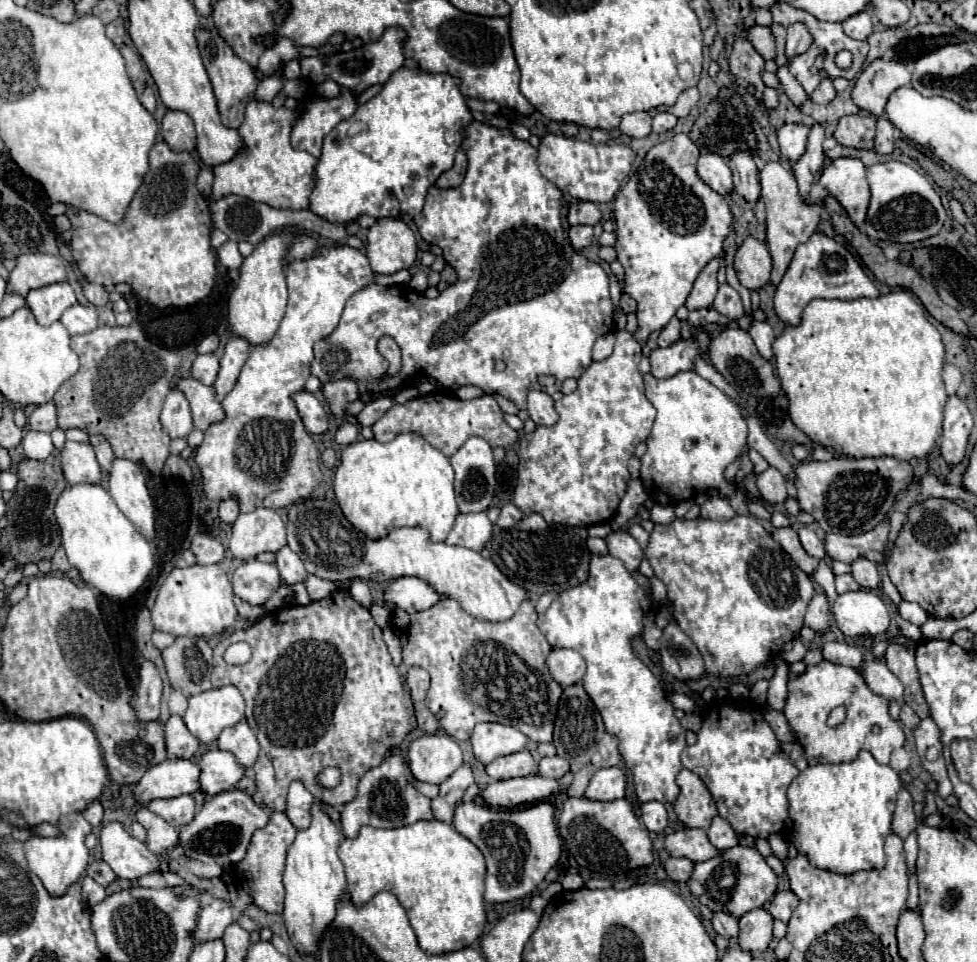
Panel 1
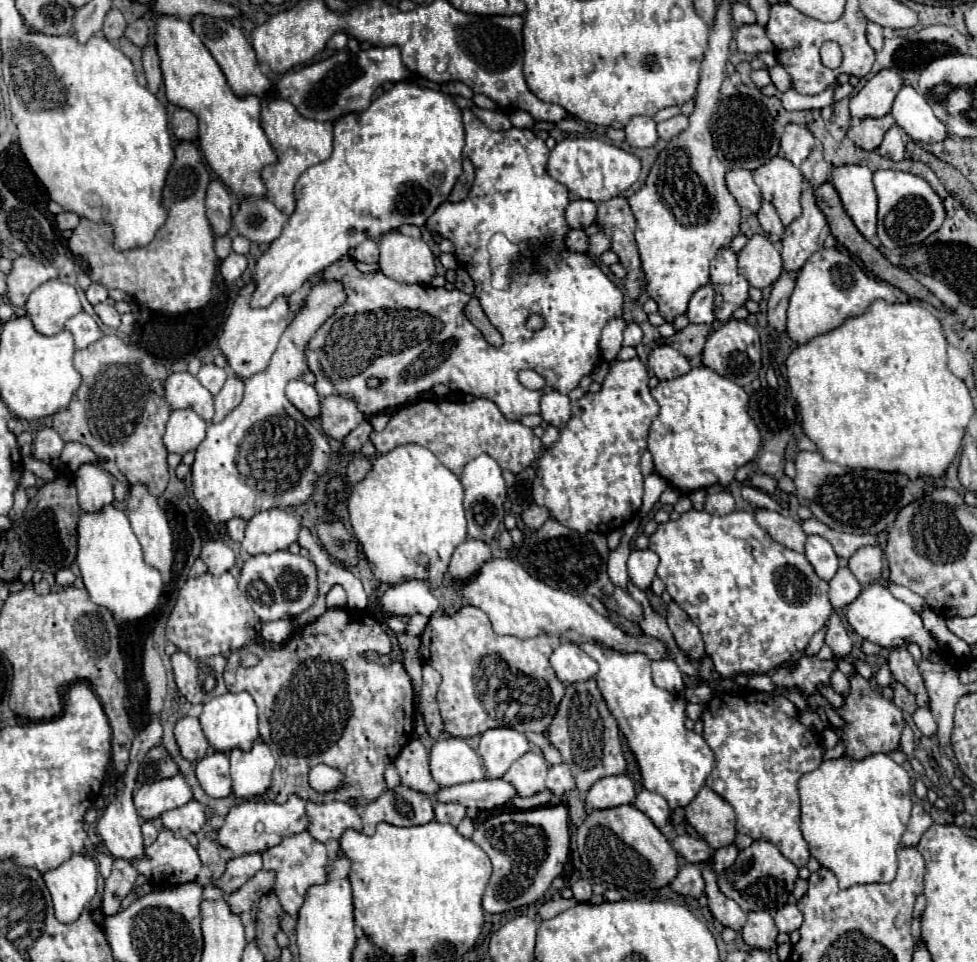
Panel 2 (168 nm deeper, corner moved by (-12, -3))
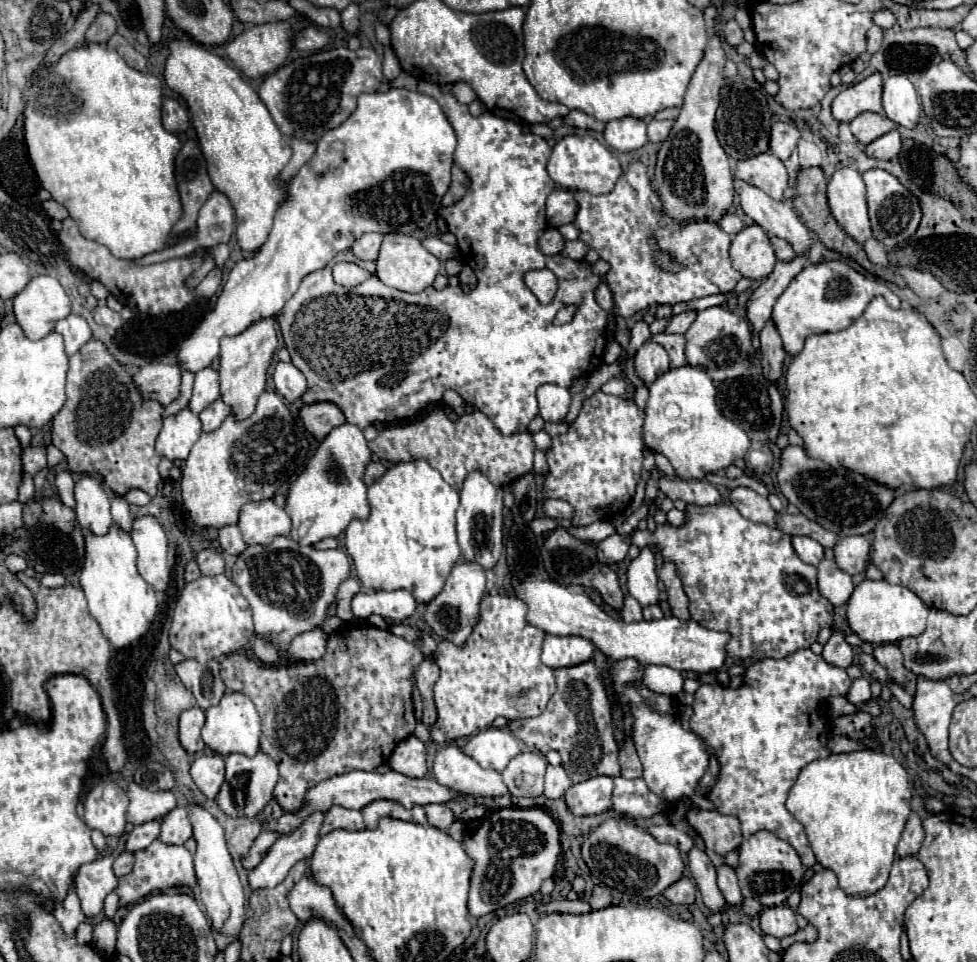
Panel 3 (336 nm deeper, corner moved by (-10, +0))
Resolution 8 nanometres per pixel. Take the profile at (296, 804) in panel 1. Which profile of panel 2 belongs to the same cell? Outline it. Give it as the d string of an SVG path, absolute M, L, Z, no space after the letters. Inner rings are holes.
M307 802L307 818L309 818L309 834L319 840L339 840L347 830L361 830L359 812L345 802L327 802L315 804Z

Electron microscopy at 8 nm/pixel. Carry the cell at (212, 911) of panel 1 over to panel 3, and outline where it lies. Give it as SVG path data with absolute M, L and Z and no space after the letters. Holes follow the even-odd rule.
M313 811L295 831L281 835L273 843L269 853L263 857L263 861L255 869L251 869L249 873L251 889L279 885L295 863L311 857L319 839L323 819L325 819L323 811Z

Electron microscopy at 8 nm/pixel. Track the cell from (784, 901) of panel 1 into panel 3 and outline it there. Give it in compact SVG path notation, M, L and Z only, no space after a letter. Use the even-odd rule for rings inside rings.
M787 905L763 909L759 915L759 925L761 925L763 935L771 935L777 939L793 935L797 931L795 913Z

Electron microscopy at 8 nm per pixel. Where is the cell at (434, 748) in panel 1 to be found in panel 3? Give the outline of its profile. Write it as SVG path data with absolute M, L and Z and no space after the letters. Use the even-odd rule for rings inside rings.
M443 745L437 751L433 775L441 785L453 787L455 791L471 795L475 799L493 799L507 795L507 787L499 771L483 769L455 745Z

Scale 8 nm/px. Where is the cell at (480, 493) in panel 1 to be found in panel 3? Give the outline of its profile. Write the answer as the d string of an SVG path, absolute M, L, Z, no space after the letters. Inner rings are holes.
M473 471L461 489L461 505L457 511L457 535L465 561L479 563L485 571L493 569L503 551L503 489L493 485L483 473Z

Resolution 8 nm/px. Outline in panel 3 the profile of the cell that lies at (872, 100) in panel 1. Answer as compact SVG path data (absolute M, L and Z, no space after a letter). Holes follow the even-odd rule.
M873 73L867 79L853 83L849 87L843 87L841 93L833 99L831 111L833 117L839 123L853 121L863 111L881 113L881 89L883 89L883 77L881 73Z

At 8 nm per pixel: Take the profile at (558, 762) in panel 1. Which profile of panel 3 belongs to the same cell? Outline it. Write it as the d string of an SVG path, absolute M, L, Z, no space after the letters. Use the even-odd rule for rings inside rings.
M547 765L545 773L545 797L559 799L571 787L571 779L561 765Z

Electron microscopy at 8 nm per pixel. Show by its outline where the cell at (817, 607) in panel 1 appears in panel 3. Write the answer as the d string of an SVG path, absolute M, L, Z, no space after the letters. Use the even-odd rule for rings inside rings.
M835 631L831 635L831 639L825 643L823 647L823 659L827 663L833 663L835 667L841 667L841 669L847 669L851 663L853 663L853 647L843 639L843 633Z

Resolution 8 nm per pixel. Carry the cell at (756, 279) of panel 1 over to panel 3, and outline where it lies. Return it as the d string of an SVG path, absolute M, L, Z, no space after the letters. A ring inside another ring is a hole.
M757 223L743 227L731 239L729 255L731 255L733 267L743 277L749 277L749 279L765 279L777 263L773 245L767 233Z

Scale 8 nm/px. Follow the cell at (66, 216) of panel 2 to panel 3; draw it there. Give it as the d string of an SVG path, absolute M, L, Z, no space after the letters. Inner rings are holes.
M49 199L49 201L43 201L43 209L45 209L45 213L51 217L51 219L65 219L65 217L69 217L69 213L67 213L67 209L61 205L61 203L57 203L57 201L53 201L53 199Z

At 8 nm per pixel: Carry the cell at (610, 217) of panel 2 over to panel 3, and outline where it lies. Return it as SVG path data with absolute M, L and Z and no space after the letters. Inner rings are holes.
M631 161L621 179L607 195L591 195L587 191L573 193L577 215L573 225L579 229L579 239L599 253L611 269L605 279L613 293L613 317L631 317L651 305L675 305L681 301L699 299L705 295L729 293L741 279L729 261L731 237L709 221L679 223L663 213L663 201L651 187L647 165ZM655 253L667 253L679 265L679 271L665 271L655 263Z

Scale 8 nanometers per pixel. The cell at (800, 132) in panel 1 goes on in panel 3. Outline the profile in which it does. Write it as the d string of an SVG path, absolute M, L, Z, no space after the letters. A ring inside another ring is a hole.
M773 123L771 127L771 137L769 137L769 151L785 161L793 149L797 147L799 141L799 131L787 123Z

